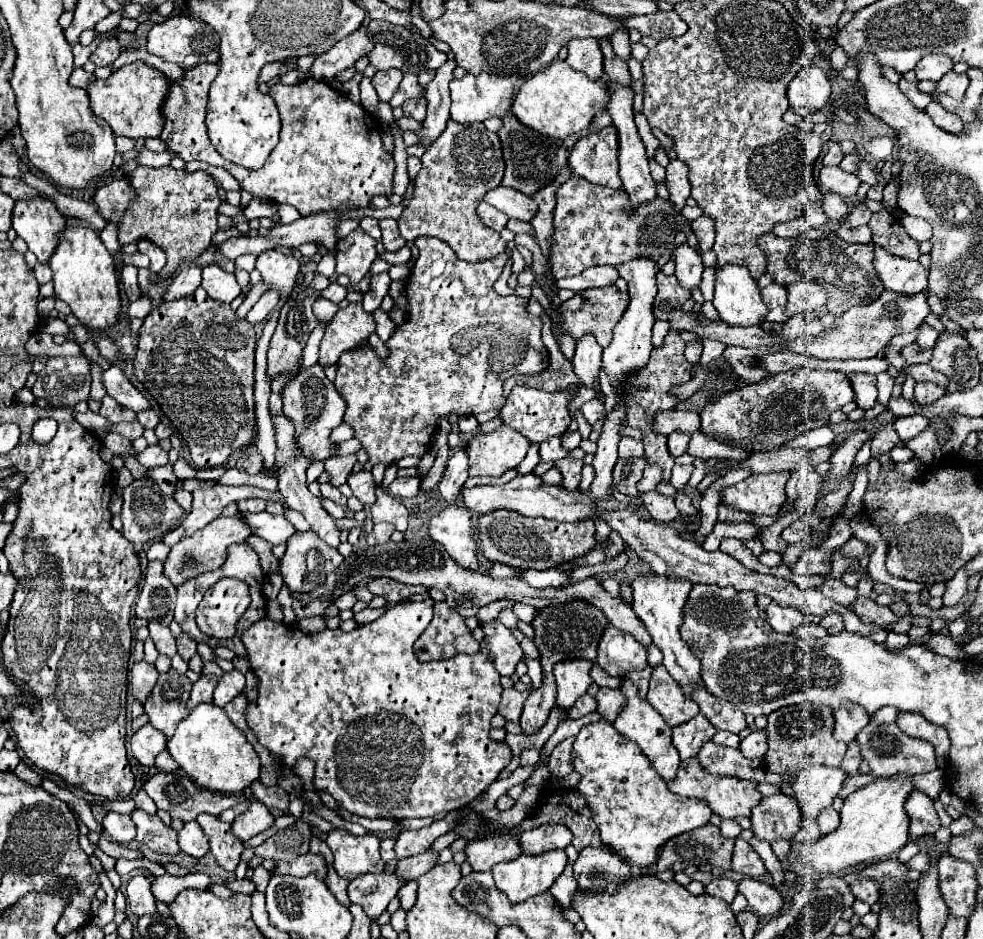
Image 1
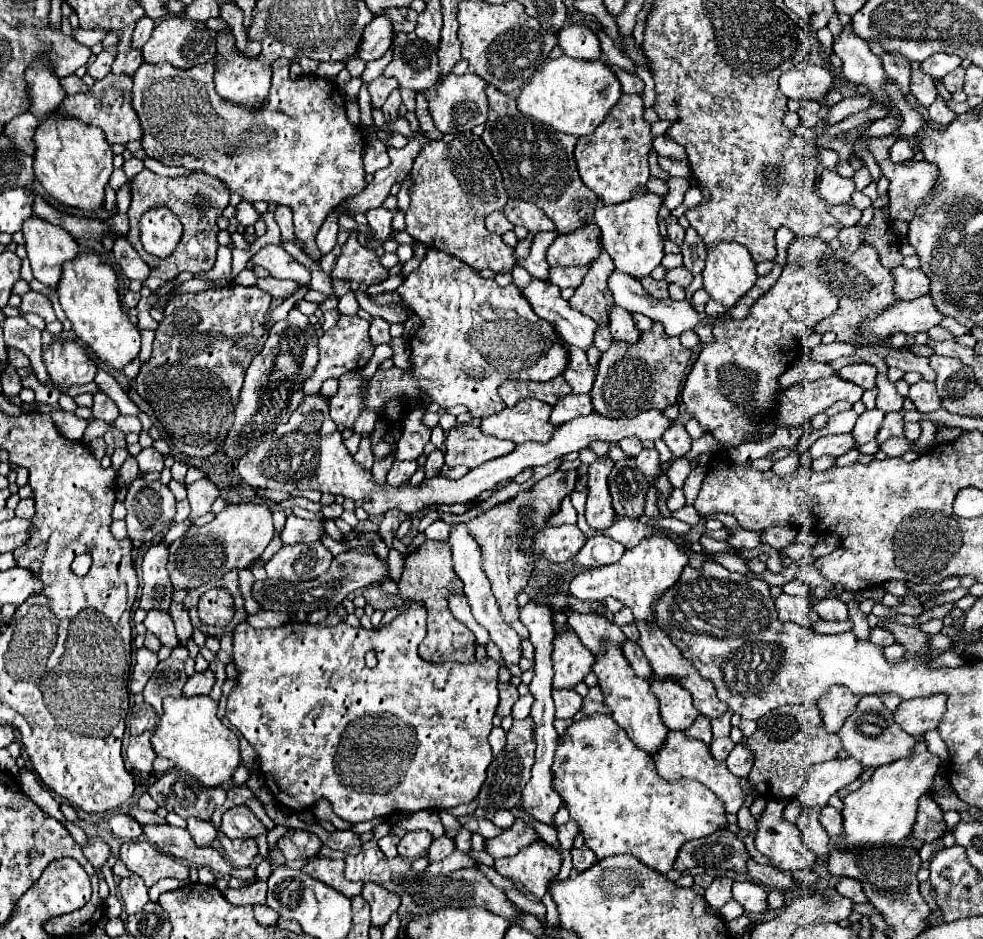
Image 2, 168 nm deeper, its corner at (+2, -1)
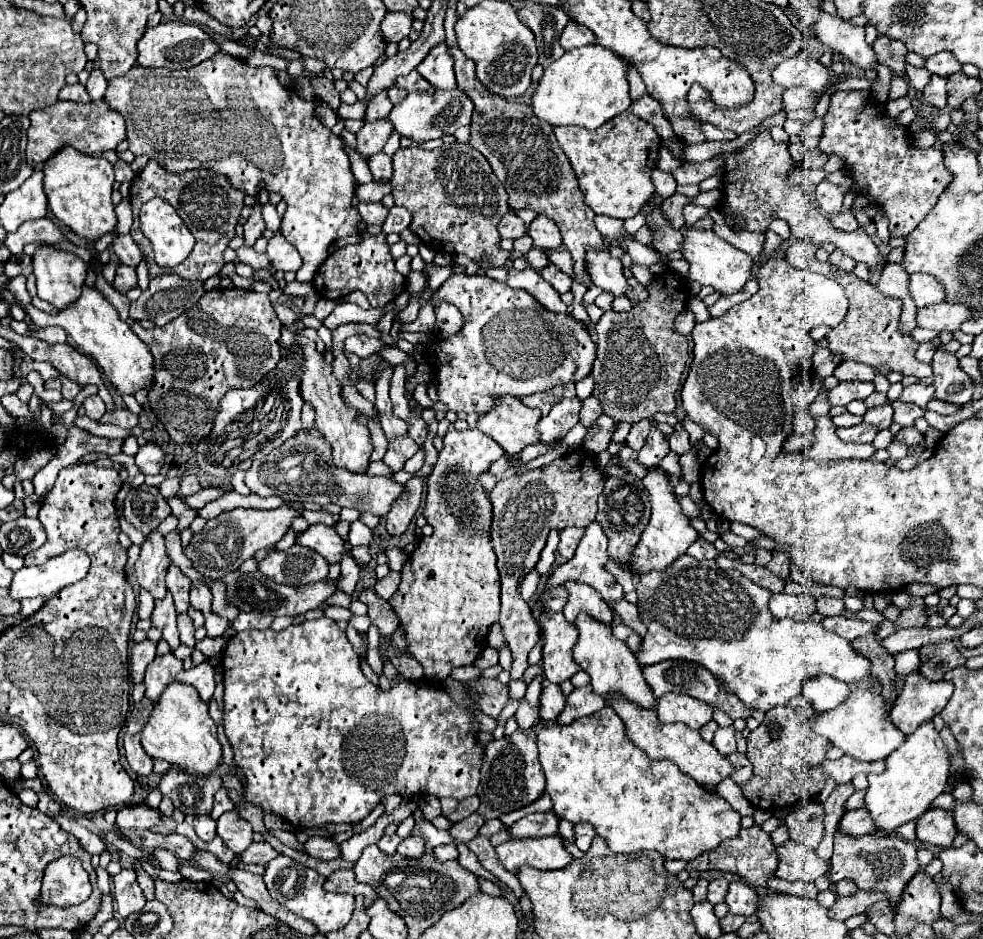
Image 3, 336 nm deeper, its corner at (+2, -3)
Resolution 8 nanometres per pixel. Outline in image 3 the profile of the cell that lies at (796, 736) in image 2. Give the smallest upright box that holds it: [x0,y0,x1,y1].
[743,693,831,811]

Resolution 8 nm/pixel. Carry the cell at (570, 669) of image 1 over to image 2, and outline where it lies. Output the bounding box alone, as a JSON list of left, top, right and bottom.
[553,629,595,689]

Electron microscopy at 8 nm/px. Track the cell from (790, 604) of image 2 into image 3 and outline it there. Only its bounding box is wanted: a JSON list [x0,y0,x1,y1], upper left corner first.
[769,595,815,621]

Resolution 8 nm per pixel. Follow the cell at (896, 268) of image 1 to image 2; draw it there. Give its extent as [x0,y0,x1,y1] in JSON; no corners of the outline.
[893,267,929,301]

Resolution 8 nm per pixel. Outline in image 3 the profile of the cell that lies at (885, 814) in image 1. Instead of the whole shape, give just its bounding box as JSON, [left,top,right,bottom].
[865,721,949,835]

